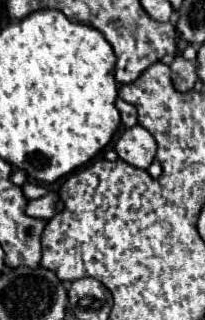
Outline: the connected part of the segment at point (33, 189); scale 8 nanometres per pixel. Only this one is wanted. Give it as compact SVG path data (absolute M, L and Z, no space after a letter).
M37 183L23 185L22 191L28 200L40 198L48 193L48 190L45 187Z

